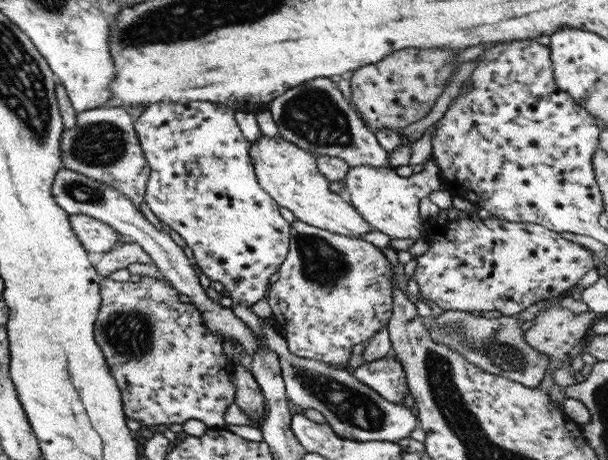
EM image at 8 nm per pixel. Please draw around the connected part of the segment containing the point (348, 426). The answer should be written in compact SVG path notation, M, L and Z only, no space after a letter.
M262 320L260 326L263 342L279 357L285 395L289 402L302 410L312 409L322 414L325 422L340 438L358 442L396 443L415 429L416 418L405 404L384 400L354 377L349 369L290 354L286 341L270 324Z

